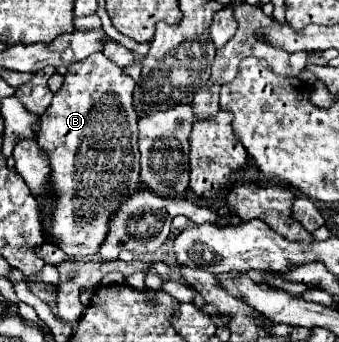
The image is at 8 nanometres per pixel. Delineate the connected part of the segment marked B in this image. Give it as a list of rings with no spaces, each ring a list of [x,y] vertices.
[[[92,53],[84,61],[68,67],[64,75],[62,89],[54,93],[52,105],[42,115],[40,133],[36,137],[38,145],[48,153],[52,165],[52,189],[56,199],[56,209],[52,215],[50,235],[58,241],[58,247],[78,261],[88,261],[98,253],[106,231],[108,219],[138,189],[140,175],[140,151],[138,151],[138,115],[132,105],[134,81],[122,67],[114,65],[104,53]]]

